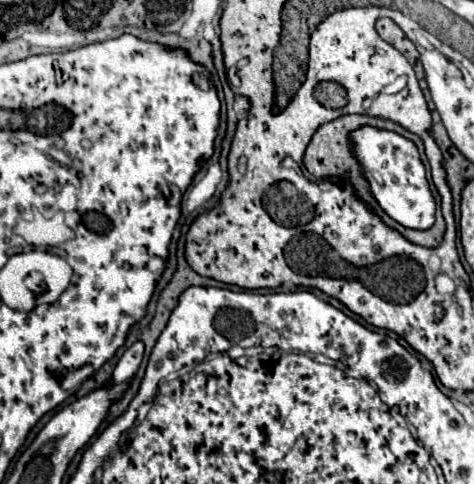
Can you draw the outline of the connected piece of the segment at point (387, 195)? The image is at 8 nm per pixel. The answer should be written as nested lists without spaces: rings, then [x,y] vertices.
[[[361,126],[357,130],[351,130],[347,138],[351,142],[359,166],[363,168],[363,176],[369,182],[371,196],[381,206],[381,210],[405,228],[431,228],[435,224],[435,198],[431,194],[427,172],[417,146],[397,132],[381,130],[375,126]]]

